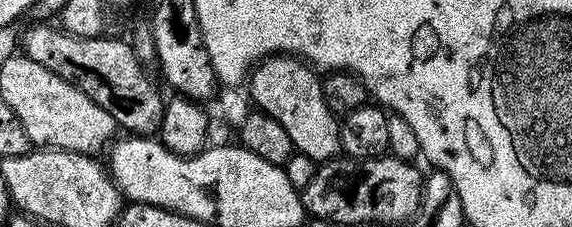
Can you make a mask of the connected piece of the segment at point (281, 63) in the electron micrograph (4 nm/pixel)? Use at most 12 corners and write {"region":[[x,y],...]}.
{"region":[[287,54],[261,59],[247,93],[318,164],[338,157],[341,122],[322,79]]}

